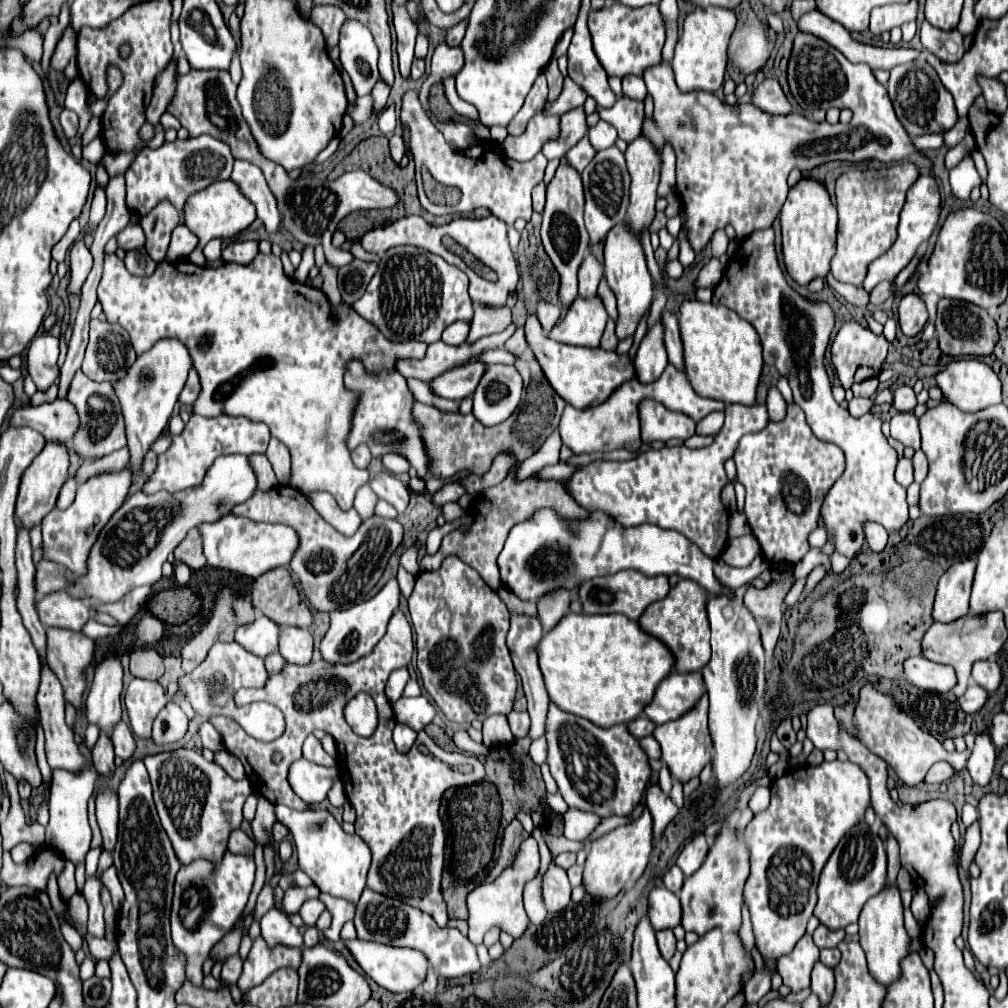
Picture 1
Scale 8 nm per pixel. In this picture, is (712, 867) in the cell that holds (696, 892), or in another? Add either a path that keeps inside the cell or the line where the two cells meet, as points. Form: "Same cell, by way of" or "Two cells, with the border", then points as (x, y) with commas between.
Same cell, by way of (708, 880)

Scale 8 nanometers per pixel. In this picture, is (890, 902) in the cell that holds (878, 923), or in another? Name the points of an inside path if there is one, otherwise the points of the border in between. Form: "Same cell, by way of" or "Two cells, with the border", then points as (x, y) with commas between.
Same cell, by way of (883, 914)

